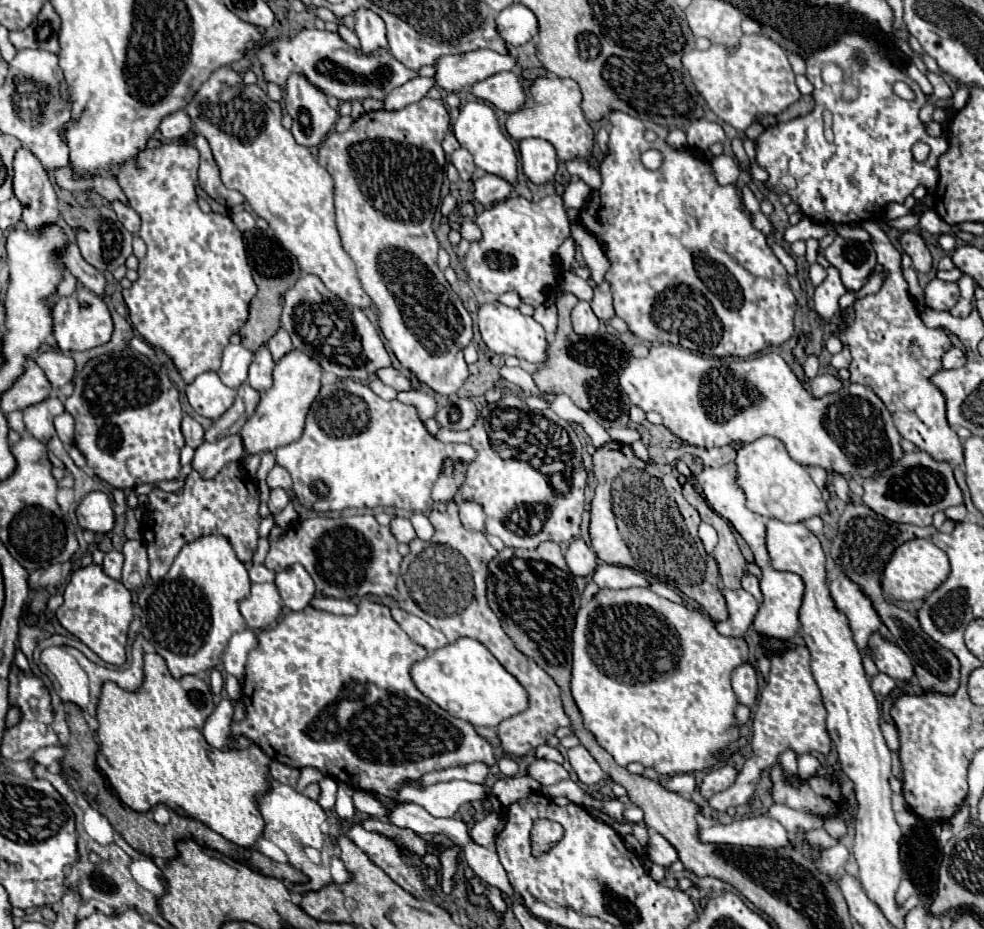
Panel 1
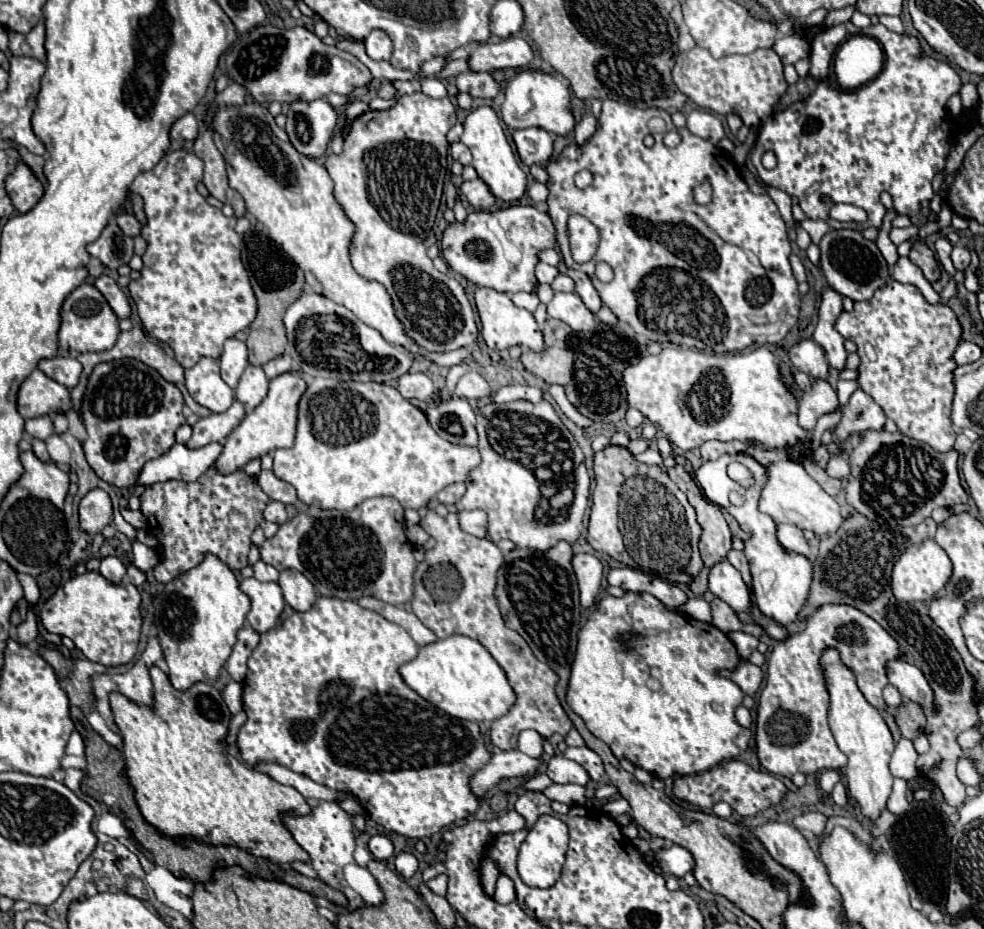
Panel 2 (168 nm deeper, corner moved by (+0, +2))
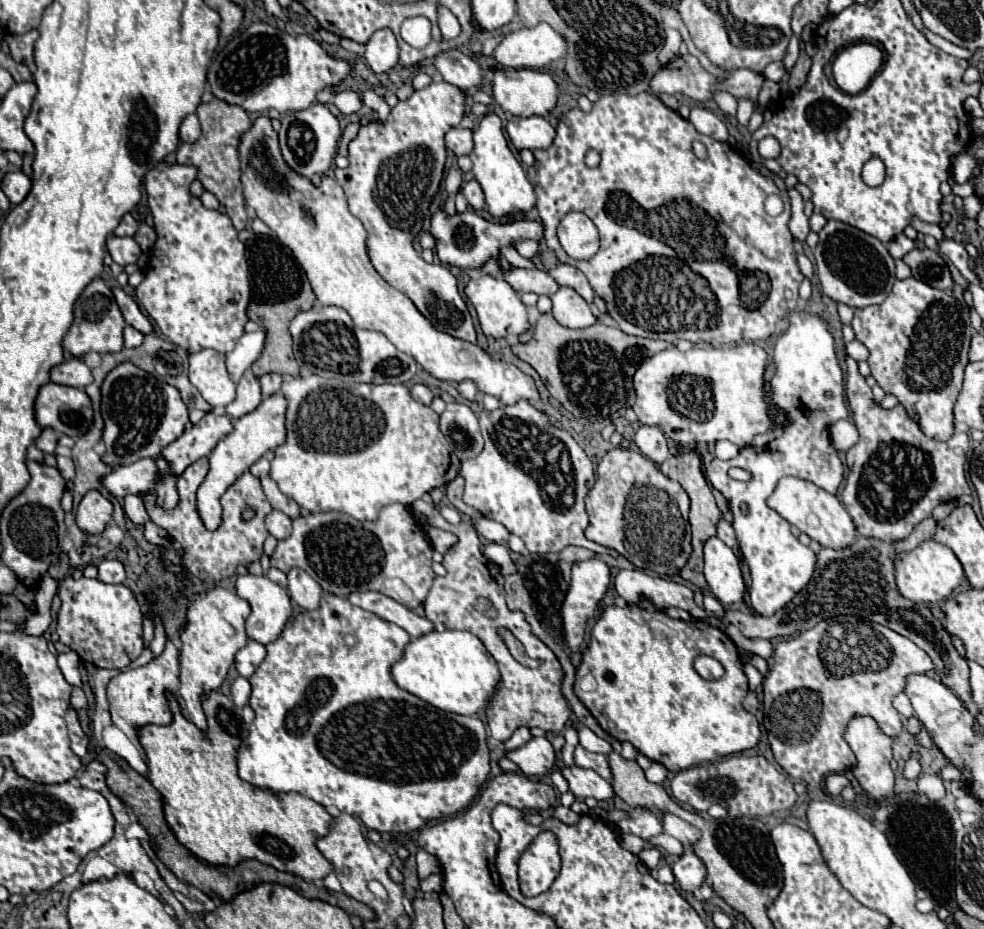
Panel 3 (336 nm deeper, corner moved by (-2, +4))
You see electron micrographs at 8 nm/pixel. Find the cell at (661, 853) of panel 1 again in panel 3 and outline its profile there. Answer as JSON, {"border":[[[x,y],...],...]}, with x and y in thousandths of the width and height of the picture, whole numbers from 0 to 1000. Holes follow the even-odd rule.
{"border":[[[695,917],[689,928],[683,930],[683,939],[695,960],[709,958],[717,947],[715,928],[705,917]]]}

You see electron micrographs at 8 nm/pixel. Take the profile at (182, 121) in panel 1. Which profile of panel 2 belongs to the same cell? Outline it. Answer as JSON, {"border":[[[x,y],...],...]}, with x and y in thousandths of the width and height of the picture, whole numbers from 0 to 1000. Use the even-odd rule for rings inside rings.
{"border":[[[187,123],[185,127],[181,127],[175,138],[173,138],[173,149],[175,151],[197,151],[201,144],[201,131],[197,127],[197,123]]]}

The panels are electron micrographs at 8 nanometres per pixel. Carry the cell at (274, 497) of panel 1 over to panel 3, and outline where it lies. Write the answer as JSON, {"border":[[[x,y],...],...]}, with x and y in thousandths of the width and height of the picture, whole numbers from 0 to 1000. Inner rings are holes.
{"border":[[[276,549],[270,558],[270,571],[274,573],[274,577],[278,577],[280,581],[289,581],[293,579],[293,575],[297,573],[297,560],[283,551],[283,549]]]}

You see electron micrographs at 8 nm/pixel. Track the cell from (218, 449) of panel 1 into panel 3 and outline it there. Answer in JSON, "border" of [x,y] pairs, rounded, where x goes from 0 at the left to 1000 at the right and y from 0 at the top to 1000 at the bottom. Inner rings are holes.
{"border":[[[144,493],[114,506],[104,515],[104,521],[116,536],[126,536],[130,532],[140,532],[154,525],[167,508],[169,497],[165,493]]]}

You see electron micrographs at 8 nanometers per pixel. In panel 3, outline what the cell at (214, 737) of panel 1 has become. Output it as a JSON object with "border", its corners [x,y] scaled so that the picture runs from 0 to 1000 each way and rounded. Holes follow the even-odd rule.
{"border":[[[242,728],[242,730],[238,732],[238,736],[236,736],[236,753],[238,753],[238,758],[240,758],[242,762],[248,762],[248,760],[252,758],[252,753],[254,753],[254,743],[256,743],[256,738],[254,738],[254,734],[252,734],[250,730]]]}

